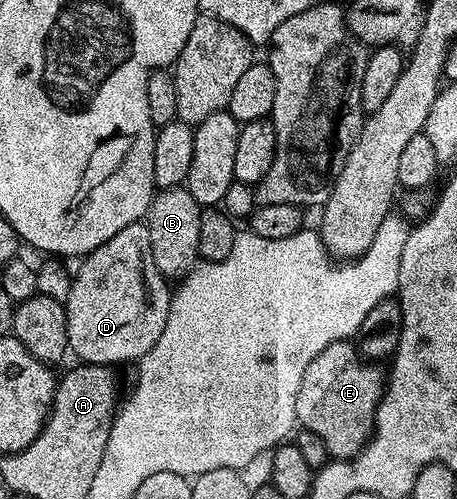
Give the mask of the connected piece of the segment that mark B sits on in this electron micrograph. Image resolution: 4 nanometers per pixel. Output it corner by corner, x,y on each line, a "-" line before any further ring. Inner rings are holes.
185,186
177,188
163,188
155,195
153,202
150,203
150,209
144,213
144,223
148,230
148,238
152,246
152,262
156,262
156,270
167,278
181,278
199,263
198,242
200,240
200,214
203,205
192,198
192,194

